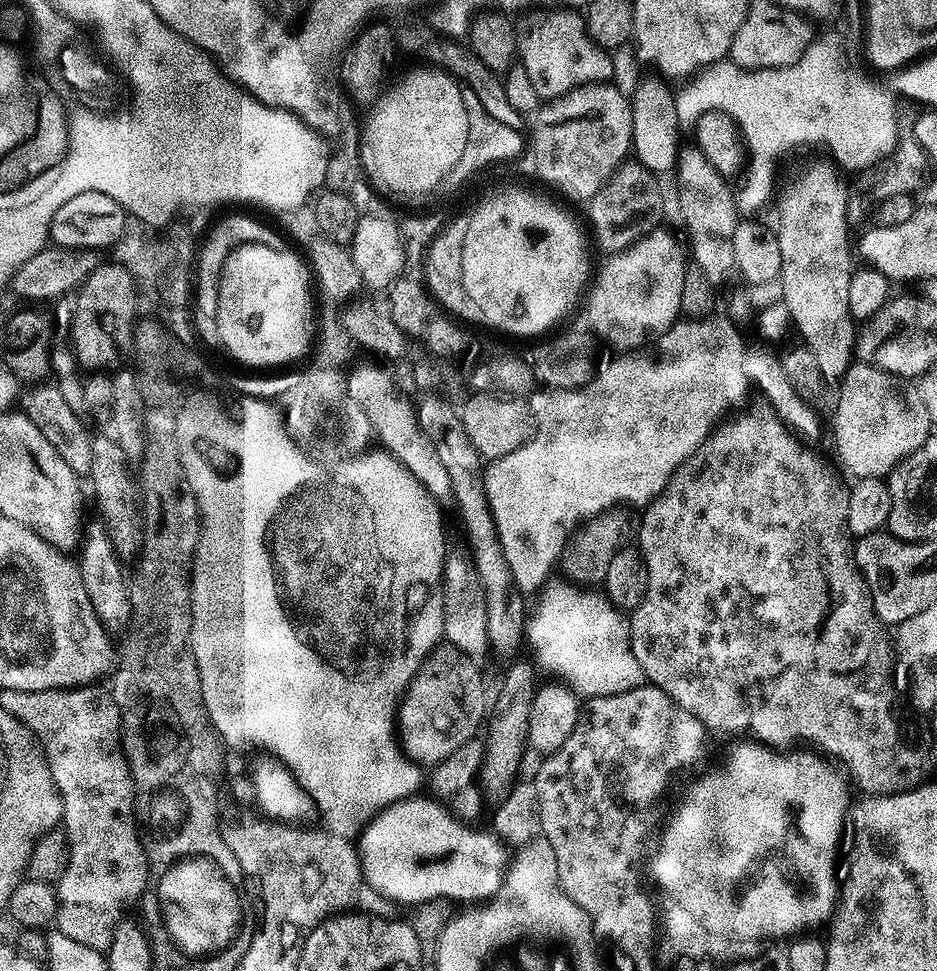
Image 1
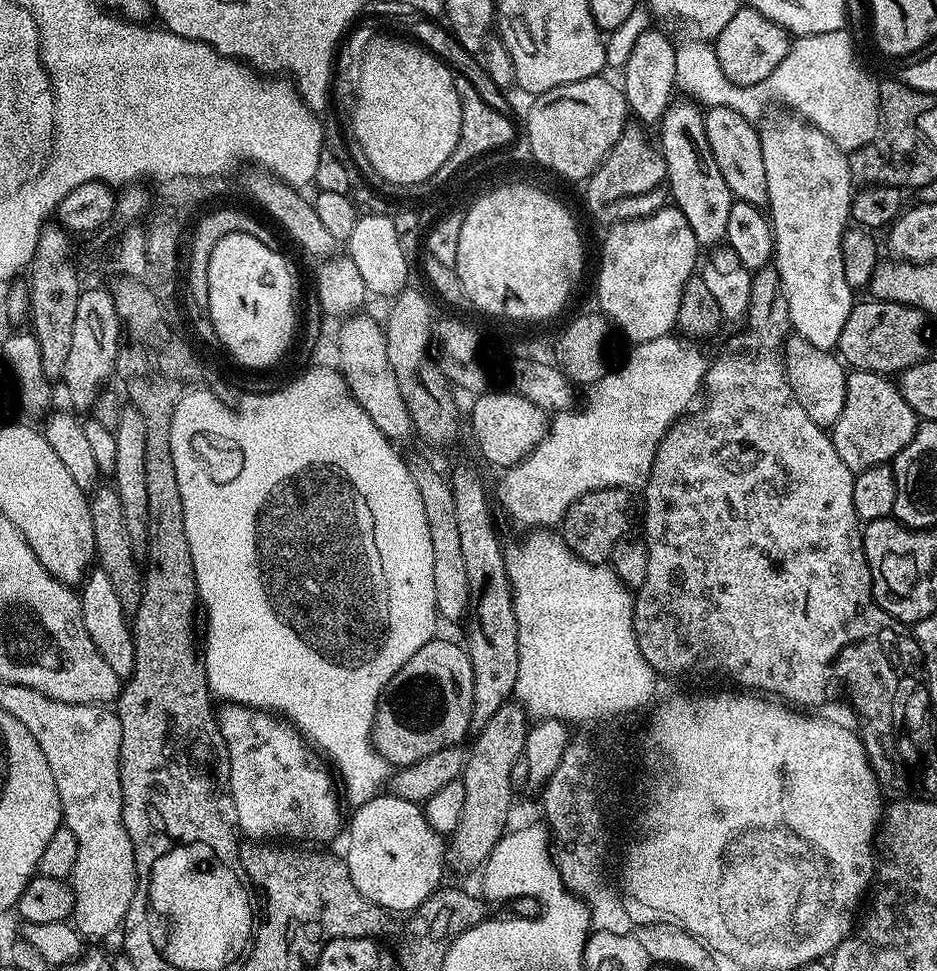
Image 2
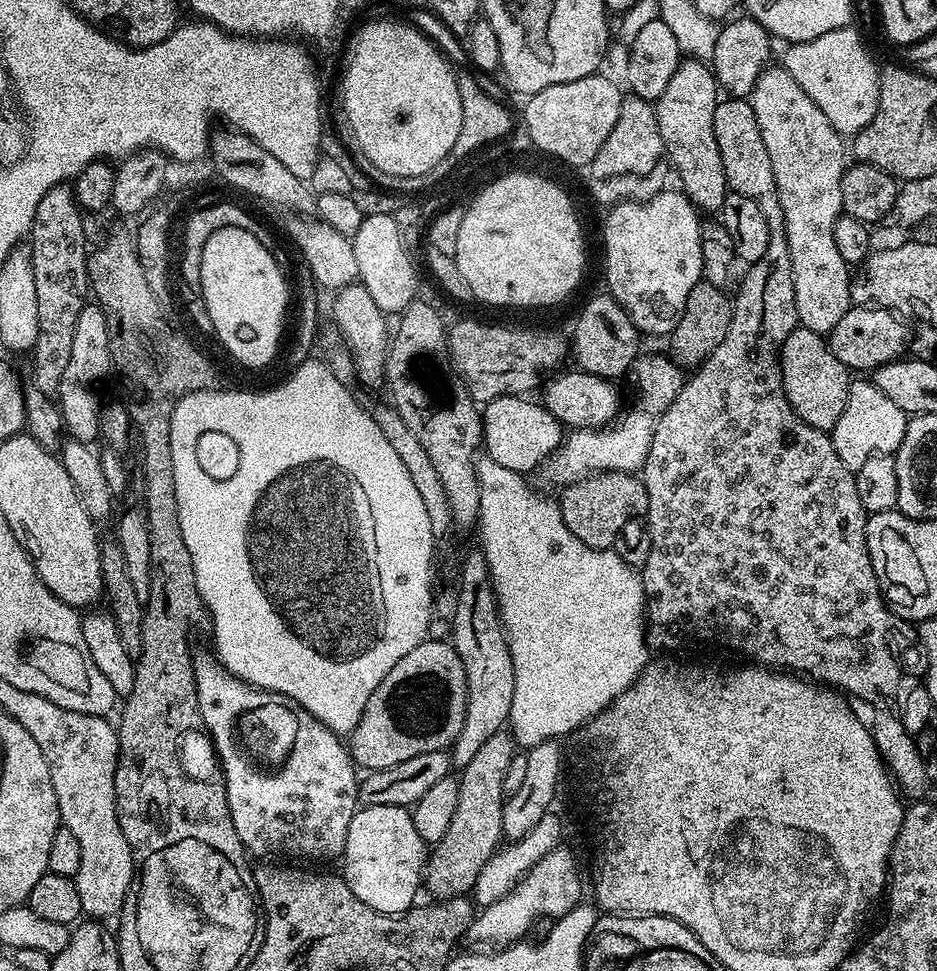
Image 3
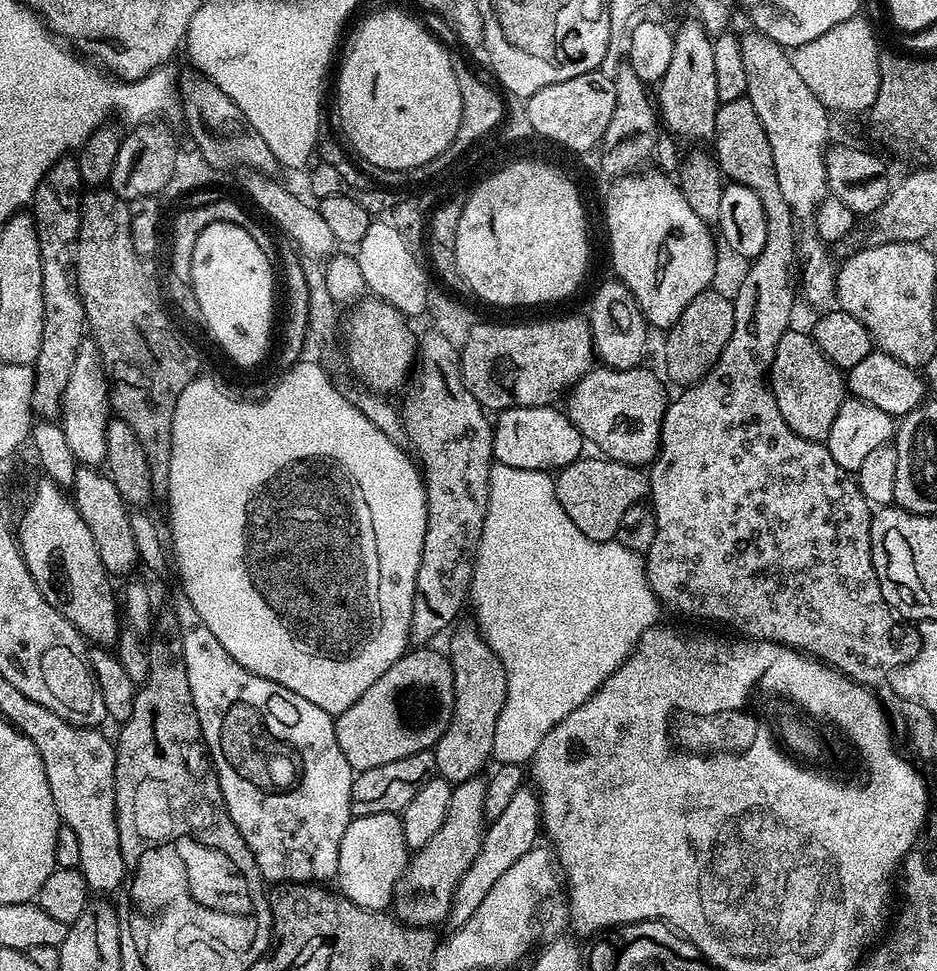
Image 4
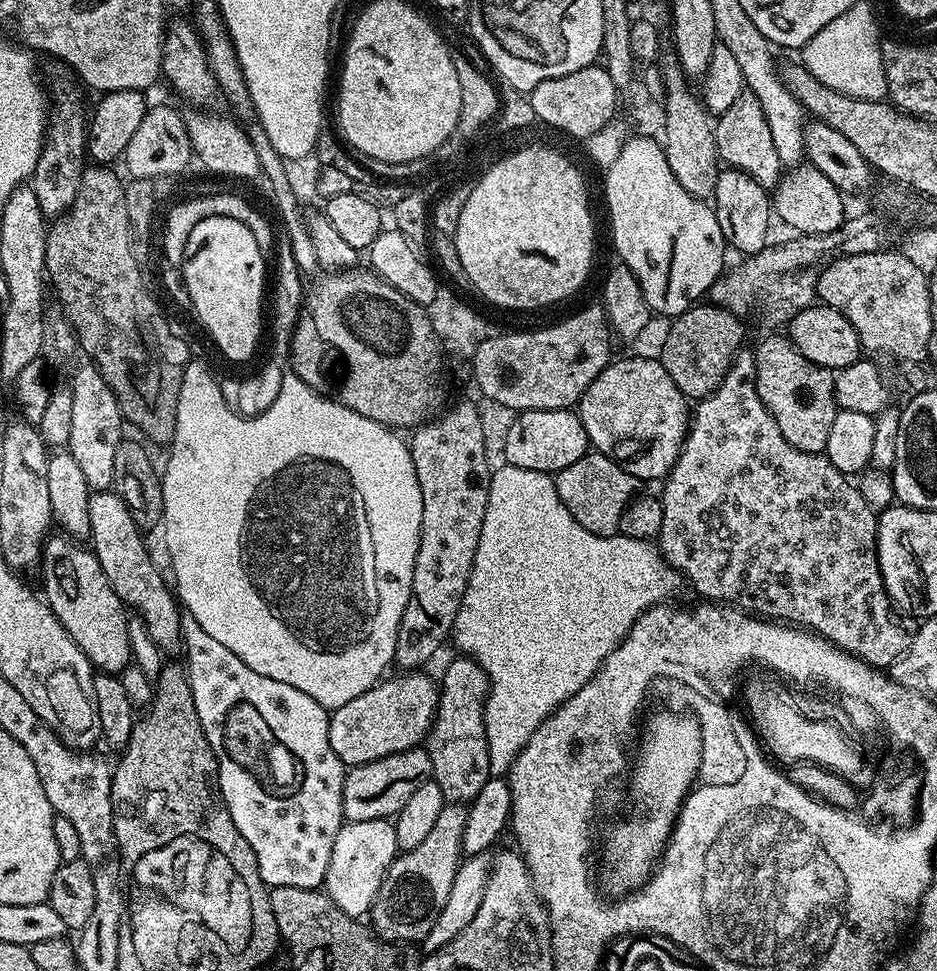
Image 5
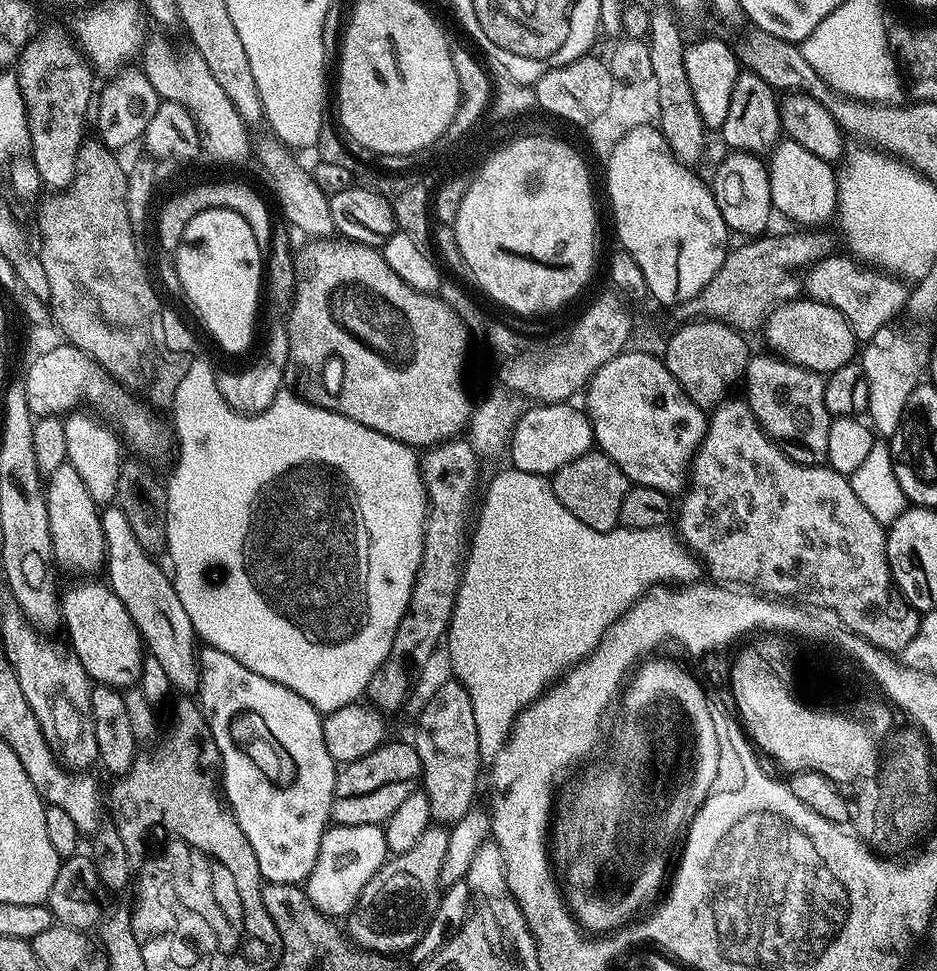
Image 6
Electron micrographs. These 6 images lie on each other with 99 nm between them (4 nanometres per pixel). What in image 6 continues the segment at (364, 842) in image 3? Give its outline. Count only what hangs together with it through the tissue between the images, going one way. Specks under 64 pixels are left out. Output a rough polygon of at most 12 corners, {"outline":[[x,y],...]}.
{"outline":[[379,824],[329,827],[306,881],[347,917],[389,856]]}

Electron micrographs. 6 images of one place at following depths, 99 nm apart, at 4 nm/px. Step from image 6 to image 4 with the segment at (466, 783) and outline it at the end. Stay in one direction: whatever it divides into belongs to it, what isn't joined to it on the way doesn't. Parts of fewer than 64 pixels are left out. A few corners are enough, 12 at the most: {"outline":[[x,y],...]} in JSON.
{"outline":[[475,626],[446,647],[454,678],[436,770],[455,786],[492,760],[502,662]]}

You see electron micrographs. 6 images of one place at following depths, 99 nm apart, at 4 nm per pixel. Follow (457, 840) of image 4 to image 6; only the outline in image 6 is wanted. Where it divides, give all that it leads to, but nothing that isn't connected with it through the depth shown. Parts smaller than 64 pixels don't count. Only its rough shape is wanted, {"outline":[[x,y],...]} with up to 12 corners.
{"outline":[[447,827],[385,860],[346,917],[366,952],[404,954],[440,904]]}

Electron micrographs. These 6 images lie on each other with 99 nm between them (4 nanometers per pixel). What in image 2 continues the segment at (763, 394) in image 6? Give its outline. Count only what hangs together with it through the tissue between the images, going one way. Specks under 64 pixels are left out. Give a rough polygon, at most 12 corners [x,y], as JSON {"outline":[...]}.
{"outline":[[795,334],[782,351],[790,390],[810,422],[831,429],[848,372]]}

